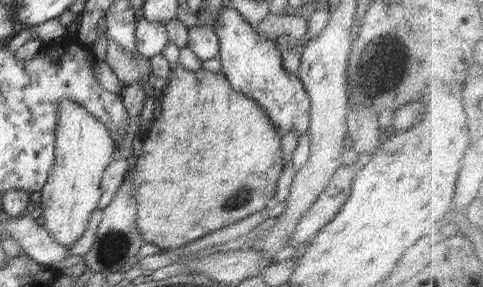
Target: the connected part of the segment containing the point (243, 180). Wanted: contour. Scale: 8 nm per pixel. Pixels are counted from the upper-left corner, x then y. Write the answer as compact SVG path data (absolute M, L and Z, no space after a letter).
M180 65L173 66L171 71L172 74L160 94L161 97L158 98L157 112L145 128L145 134L142 137L142 153L138 156L134 167L134 191L132 191L132 196L138 202L135 221L142 238L144 238L145 242L150 242L150 244L160 246L160 248L166 250L184 246L206 236L206 234L210 234L229 224L234 224L234 222L238 222L238 220L242 220L250 216L250 214L260 212L260 210L266 208L274 202L276 182L278 182L285 165L281 147L281 134L265 116L266 110L252 98L248 98L245 94L233 89L226 75L204 69L192 72Z

